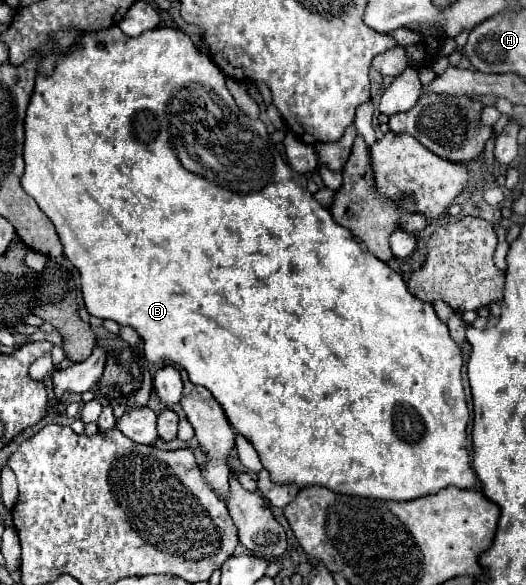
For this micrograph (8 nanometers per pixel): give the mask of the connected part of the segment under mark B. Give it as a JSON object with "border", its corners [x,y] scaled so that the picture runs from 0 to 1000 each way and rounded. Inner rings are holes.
{"border":[[[222,43],[188,60],[158,60],[112,108],[97,132],[74,128],[48,197],[48,296],[44,323],[70,344],[78,361],[101,378],[120,419],[120,436],[154,467],[162,528],[188,545],[215,545],[249,556],[272,579],[276,610],[287,621],[317,614],[359,638],[363,655],[401,668],[424,696],[447,740],[462,744],[492,774],[500,798],[523,826],[561,826],[565,832],[622,829],[629,839],[778,856],[831,843],[854,829],[892,836],[907,826],[892,798],[888,723],[892,699],[876,651],[876,597],[857,579],[854,562],[831,545],[823,521],[785,508],[736,450],[717,443],[660,388],[633,378],[629,364],[584,326],[584,303],[565,299],[511,238],[496,203],[470,200],[428,145],[428,128],[386,94],[359,60],[329,46],[298,46],[264,63],[238,60]]]}

